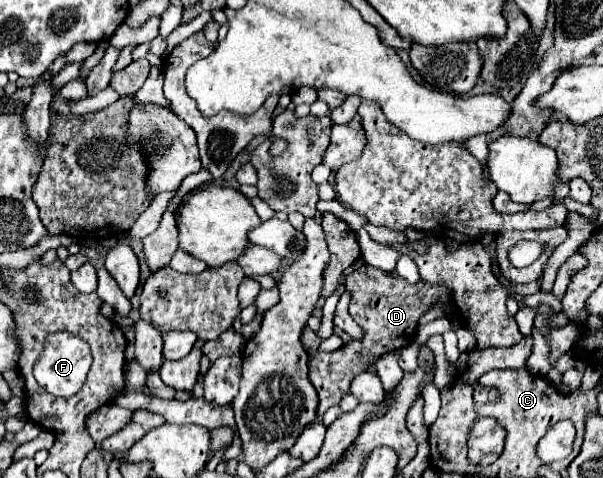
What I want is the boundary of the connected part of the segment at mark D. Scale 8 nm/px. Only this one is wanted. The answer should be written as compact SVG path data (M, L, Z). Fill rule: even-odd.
M363 264L361 268L353 270L347 276L347 290L351 292L351 304L349 304L349 314L351 318L363 326L365 338L363 340L353 340L351 344L331 352L331 354L321 354L317 352L309 360L309 380L315 386L319 394L319 416L329 408L341 402L341 398L349 392L351 380L367 372L367 368L379 360L383 354L401 350L403 346L409 346L413 342L415 330L417 330L417 320L431 308L433 302L441 300L447 304L447 314L451 312L451 292L445 286L433 286L427 282L419 284L409 284L397 274L385 274L369 264Z

